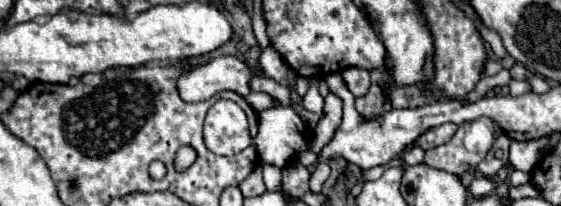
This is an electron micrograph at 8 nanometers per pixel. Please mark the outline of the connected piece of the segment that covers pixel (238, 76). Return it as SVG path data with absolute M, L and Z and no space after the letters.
M218 57L206 65L196 67L194 71L182 75L178 79L178 91L184 101L206 101L220 91L236 91L246 97L252 93L250 79L256 71L252 71L238 57Z

